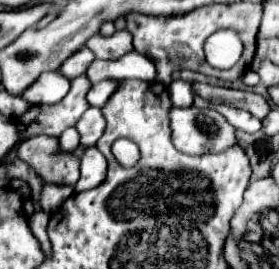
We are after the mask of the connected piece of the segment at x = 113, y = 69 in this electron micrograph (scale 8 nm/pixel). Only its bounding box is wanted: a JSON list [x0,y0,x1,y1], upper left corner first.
[88,51,156,83]

